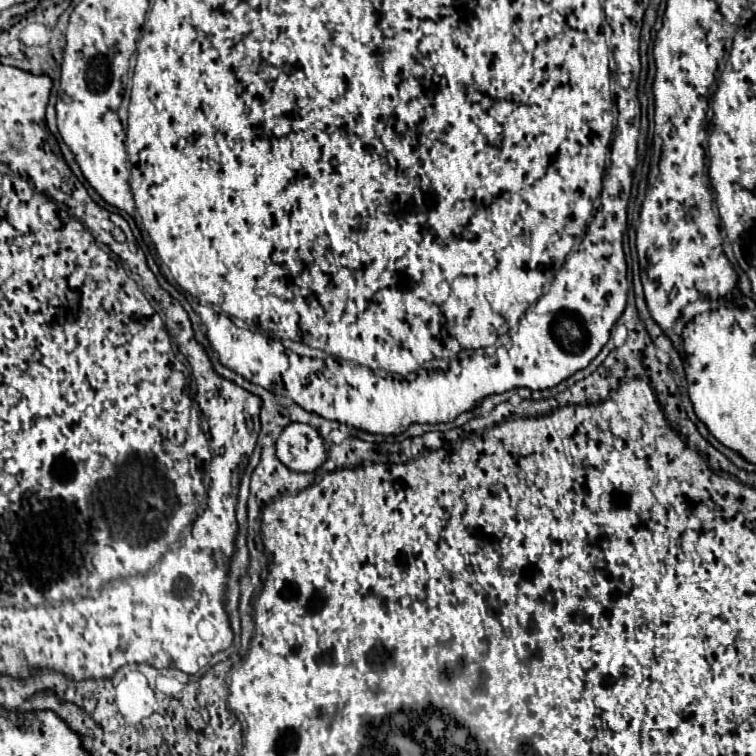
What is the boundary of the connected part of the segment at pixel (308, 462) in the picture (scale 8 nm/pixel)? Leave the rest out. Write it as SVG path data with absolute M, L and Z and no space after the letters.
M291 423L277 439L277 459L295 473L311 473L325 461L327 451L321 435L303 423Z

